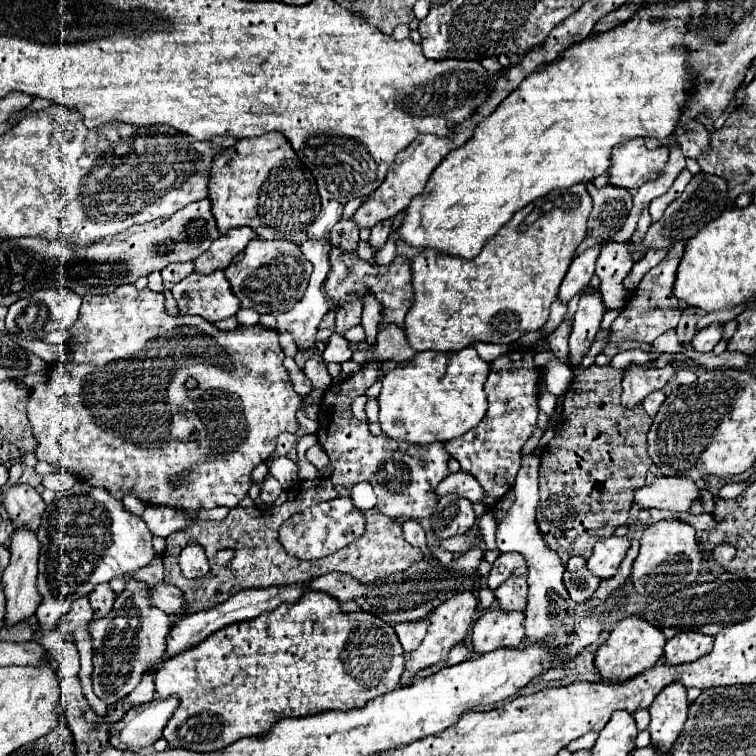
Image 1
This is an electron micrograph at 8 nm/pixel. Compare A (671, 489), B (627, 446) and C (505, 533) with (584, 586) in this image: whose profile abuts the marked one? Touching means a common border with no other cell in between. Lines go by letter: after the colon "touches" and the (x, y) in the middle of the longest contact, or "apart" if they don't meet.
A: apart
B: touches (576, 555)
C: touches (565, 585)

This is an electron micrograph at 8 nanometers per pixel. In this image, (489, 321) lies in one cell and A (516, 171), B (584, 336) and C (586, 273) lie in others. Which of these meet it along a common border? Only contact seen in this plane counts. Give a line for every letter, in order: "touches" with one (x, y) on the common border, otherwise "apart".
A: touches (501, 227)
B: apart
C: touches (564, 276)

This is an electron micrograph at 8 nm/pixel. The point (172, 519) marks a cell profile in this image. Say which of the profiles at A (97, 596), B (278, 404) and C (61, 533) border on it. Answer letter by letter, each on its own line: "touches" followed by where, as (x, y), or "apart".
A: apart
B: touches (171, 508)
C: touches (147, 525)

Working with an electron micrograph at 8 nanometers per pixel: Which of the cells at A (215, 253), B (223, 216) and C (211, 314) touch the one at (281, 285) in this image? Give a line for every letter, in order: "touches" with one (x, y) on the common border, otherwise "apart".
A: touches (249, 242)
B: touches (279, 238)
C: touches (232, 288)

